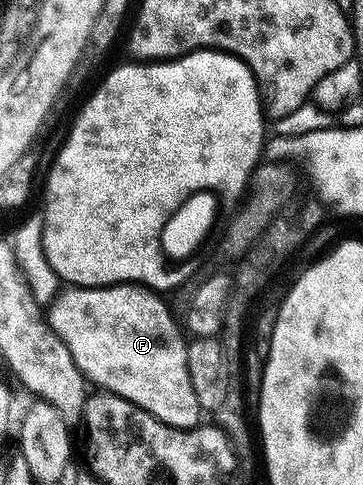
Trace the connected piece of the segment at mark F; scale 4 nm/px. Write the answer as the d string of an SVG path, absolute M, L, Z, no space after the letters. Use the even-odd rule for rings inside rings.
M123 282L117 286L77 286L56 295L55 302L47 307L46 317L60 339L70 348L74 364L78 364L93 387L109 390L122 396L138 408L153 414L162 424L170 424L179 430L192 430L202 422L198 396L194 396L194 384L190 384L190 372L186 364L188 342L181 323L163 302L161 295L135 282Z

